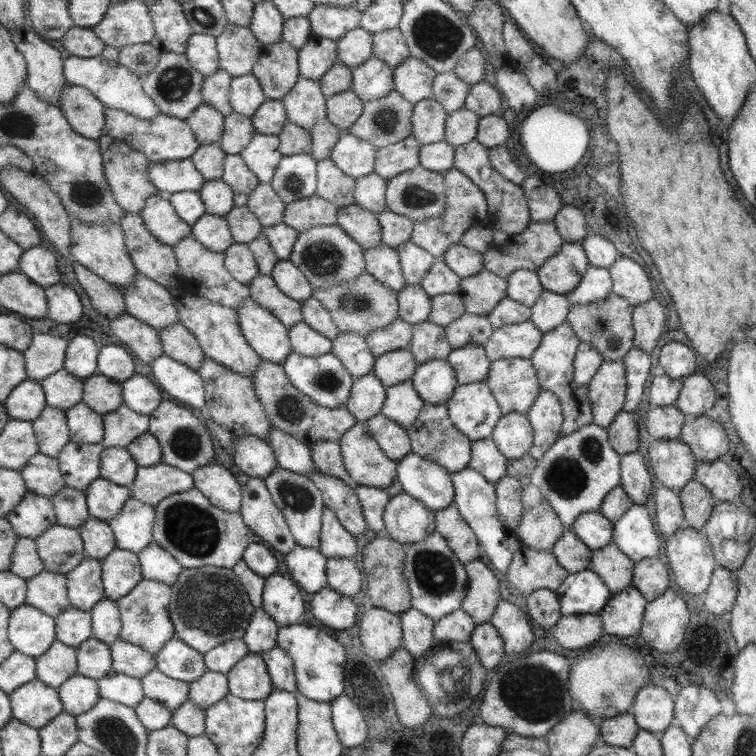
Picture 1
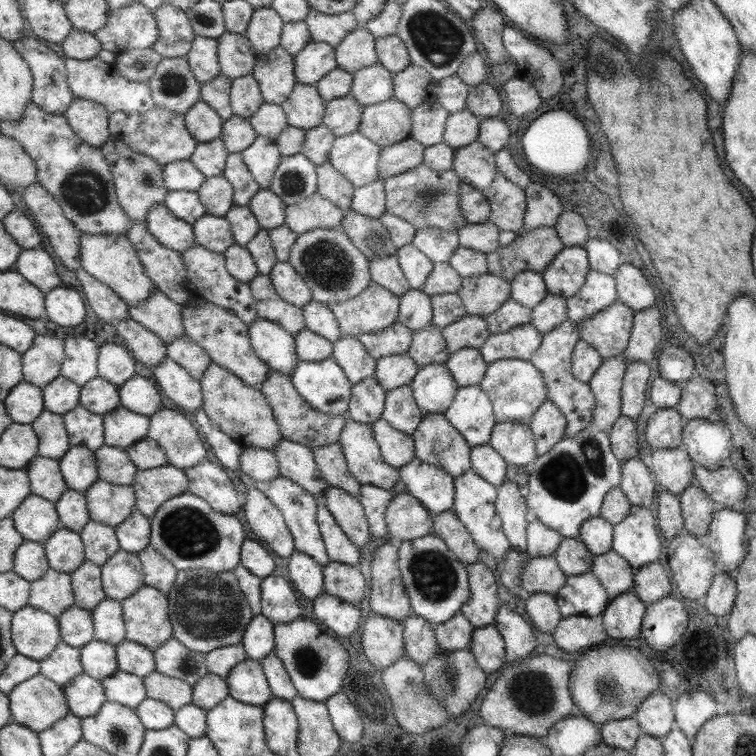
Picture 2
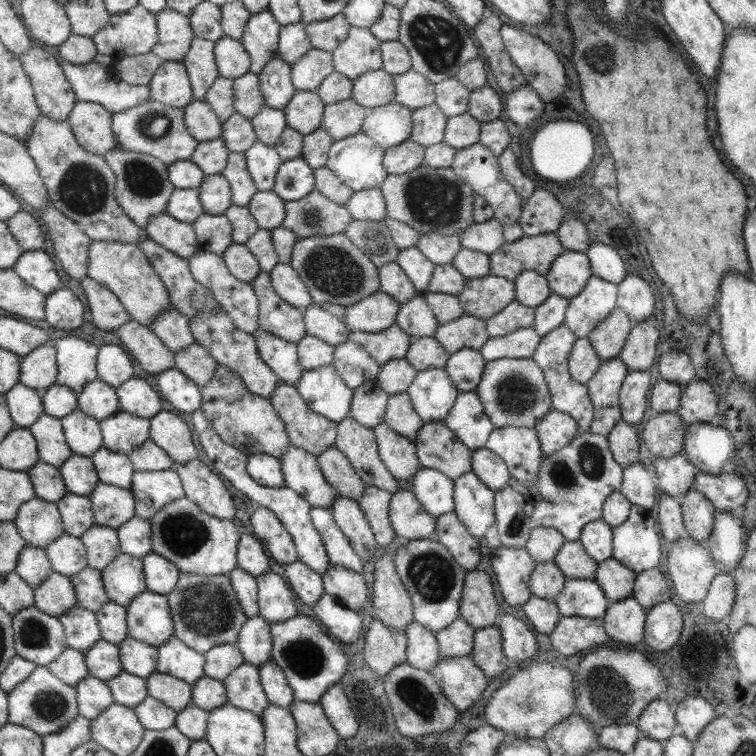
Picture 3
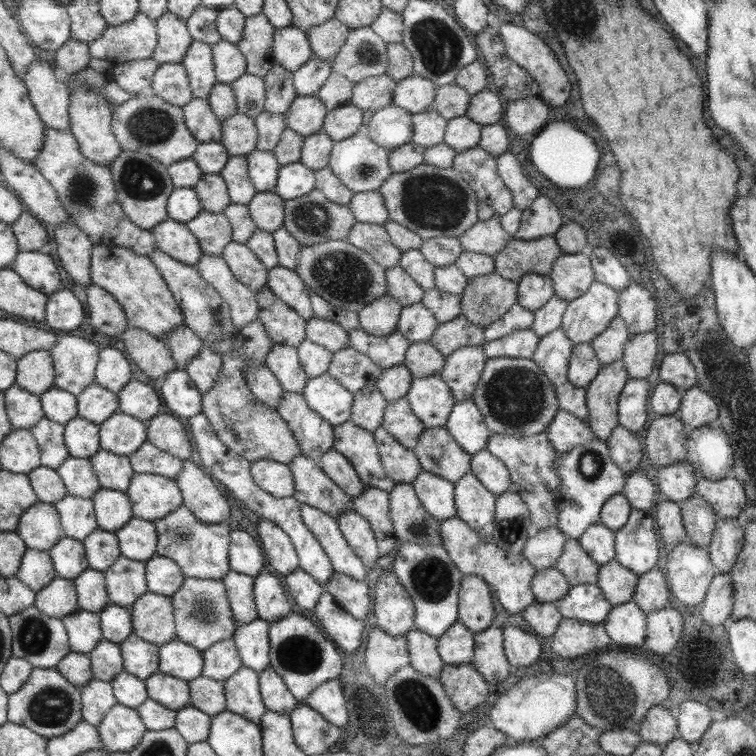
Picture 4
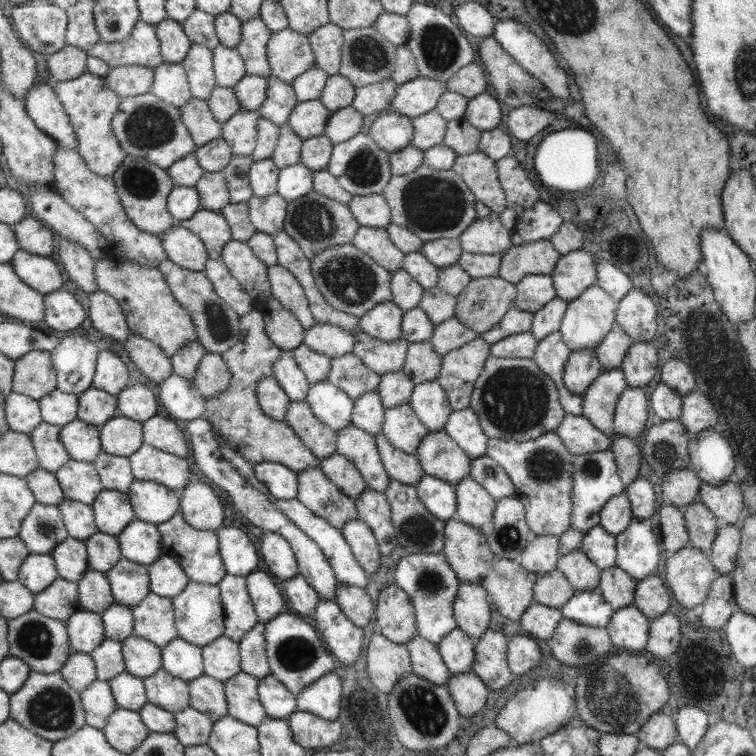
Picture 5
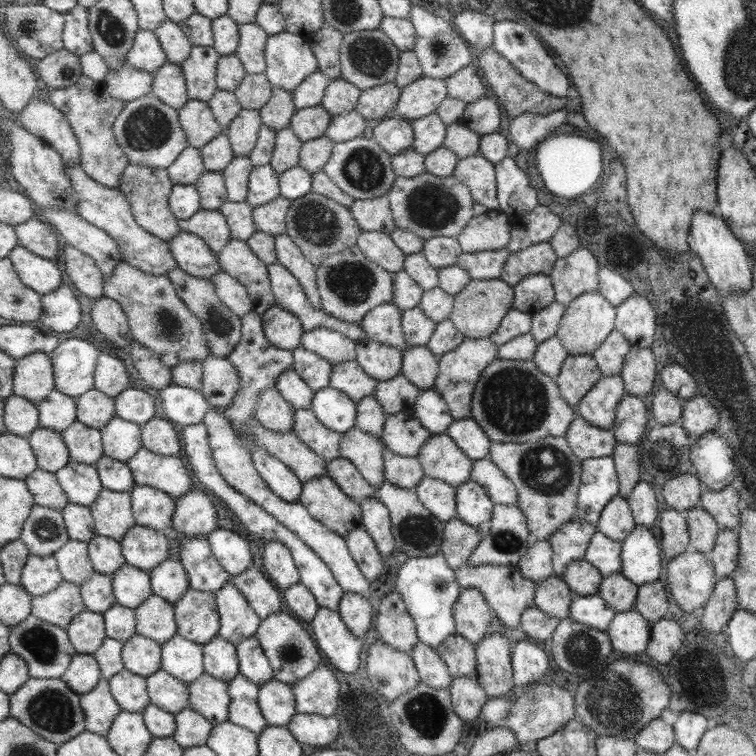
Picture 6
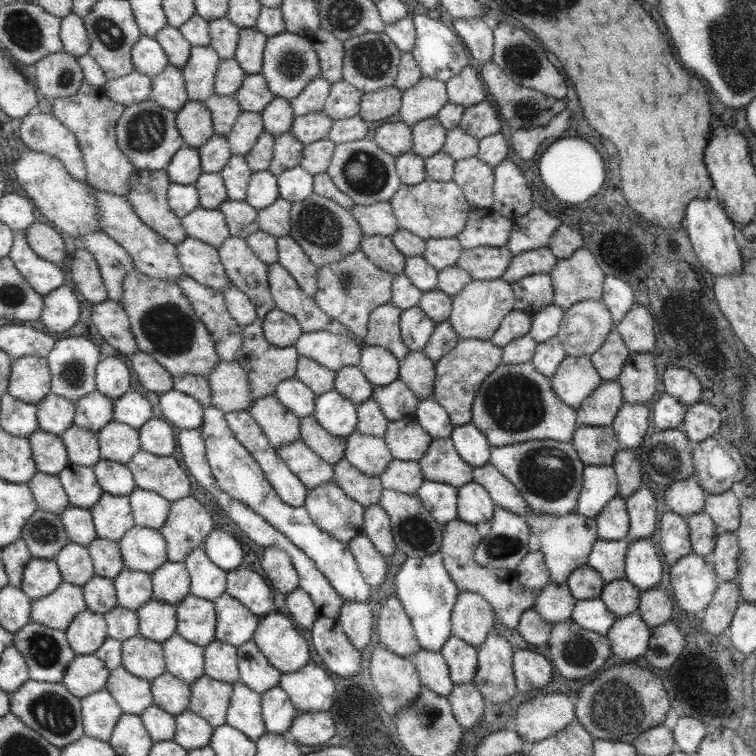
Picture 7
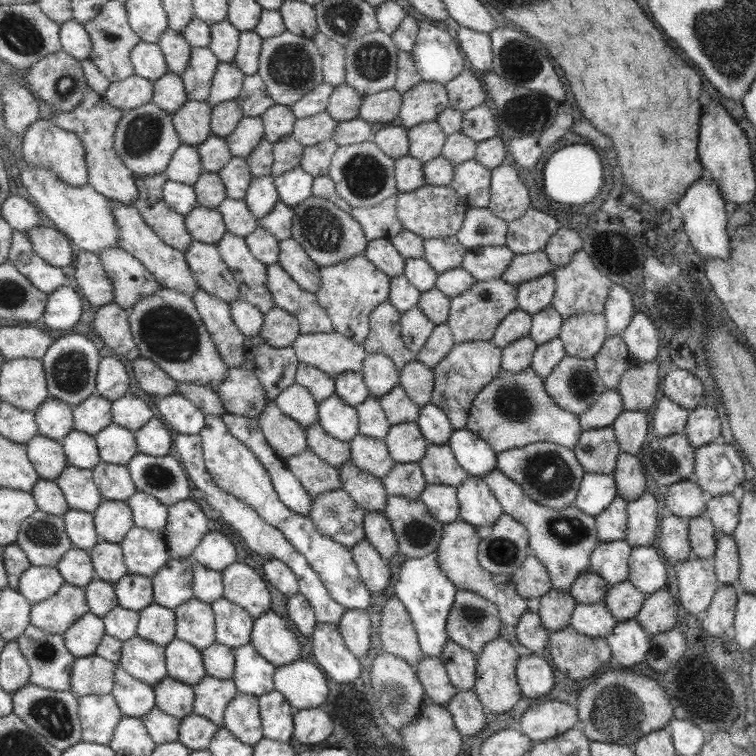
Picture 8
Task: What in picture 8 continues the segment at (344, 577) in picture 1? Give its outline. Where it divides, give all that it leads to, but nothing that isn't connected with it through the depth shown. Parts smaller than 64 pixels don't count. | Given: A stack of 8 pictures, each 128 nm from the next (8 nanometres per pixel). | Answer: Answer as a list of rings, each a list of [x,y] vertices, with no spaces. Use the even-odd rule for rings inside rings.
[[[348,608],[338,624],[349,650],[361,659],[371,648],[371,616],[365,610]]]

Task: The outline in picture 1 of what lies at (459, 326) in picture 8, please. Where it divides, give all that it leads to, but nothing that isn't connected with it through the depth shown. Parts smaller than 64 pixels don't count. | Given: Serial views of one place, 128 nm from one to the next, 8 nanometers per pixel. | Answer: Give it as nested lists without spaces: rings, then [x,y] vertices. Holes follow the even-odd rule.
[[[482,268],[461,281],[459,294],[471,314],[488,315],[507,296],[507,278]]]

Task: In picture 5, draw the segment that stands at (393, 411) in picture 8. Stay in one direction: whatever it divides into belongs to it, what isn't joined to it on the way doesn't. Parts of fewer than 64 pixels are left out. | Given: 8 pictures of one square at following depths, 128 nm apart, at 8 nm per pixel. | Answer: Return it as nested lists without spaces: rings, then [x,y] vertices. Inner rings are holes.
[[[397,371],[382,376],[382,382],[377,389],[386,409],[411,402],[416,389],[416,383],[403,371]]]

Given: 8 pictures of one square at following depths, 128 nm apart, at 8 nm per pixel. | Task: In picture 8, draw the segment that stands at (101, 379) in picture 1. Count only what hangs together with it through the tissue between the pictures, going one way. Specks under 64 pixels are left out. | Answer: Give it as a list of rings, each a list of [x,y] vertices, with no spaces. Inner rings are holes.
[[[99,394],[75,406],[74,427],[76,430],[96,437],[112,424],[112,402]]]

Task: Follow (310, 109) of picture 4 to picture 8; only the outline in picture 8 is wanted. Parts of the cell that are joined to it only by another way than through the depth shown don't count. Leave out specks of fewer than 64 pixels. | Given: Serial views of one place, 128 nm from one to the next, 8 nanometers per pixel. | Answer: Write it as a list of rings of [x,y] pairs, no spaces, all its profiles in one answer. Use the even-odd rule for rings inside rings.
[[[327,112],[316,114],[298,119],[292,135],[305,146],[315,146],[333,139],[338,124],[339,122]]]

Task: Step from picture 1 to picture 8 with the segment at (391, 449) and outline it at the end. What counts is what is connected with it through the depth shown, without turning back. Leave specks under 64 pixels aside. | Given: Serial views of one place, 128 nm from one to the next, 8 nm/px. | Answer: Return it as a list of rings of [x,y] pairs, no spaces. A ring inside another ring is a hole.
[[[396,463],[382,481],[388,495],[412,500],[420,499],[428,484],[420,463]]]

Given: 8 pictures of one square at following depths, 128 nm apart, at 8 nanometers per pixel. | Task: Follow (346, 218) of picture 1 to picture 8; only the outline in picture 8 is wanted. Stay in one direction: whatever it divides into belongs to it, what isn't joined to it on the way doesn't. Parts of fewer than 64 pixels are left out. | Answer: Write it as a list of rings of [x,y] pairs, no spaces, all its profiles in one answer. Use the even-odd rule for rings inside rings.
[[[390,239],[369,241],[365,255],[390,277],[403,275],[405,272],[406,258],[397,250]]]

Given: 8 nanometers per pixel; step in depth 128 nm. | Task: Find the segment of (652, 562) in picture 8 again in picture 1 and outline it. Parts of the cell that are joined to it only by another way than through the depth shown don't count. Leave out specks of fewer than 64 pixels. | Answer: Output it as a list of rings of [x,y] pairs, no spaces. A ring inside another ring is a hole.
[[[631,505],[612,523],[610,542],[633,562],[657,556],[659,541],[644,505]]]

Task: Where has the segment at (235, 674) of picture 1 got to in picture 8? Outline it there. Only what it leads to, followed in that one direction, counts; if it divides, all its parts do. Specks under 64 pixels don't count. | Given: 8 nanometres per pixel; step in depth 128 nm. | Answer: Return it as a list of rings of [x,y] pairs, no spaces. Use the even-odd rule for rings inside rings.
[[[238,692],[226,710],[224,726],[232,730],[241,741],[256,746],[264,738],[260,697]]]

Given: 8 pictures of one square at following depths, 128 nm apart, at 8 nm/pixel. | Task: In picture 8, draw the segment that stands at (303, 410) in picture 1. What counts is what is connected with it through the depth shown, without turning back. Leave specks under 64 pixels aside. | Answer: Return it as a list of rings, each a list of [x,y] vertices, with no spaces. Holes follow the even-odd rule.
[[[318,423],[306,428],[306,434],[309,449],[329,464],[339,468],[345,462],[352,460],[352,443],[334,438]]]

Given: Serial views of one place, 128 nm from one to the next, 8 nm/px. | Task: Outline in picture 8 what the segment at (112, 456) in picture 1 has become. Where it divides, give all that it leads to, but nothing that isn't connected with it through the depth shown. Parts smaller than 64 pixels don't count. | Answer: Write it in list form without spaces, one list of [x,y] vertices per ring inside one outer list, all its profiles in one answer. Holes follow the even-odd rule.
[[[101,461],[94,469],[94,478],[104,499],[128,501],[136,494],[136,482],[128,466]]]

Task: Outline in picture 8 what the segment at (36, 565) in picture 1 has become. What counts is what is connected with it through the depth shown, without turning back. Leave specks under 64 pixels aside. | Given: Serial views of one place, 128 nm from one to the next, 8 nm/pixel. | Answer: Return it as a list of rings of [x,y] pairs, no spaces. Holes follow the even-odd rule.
[[[32,564],[21,577],[19,591],[36,605],[55,596],[64,584],[64,575],[57,567]]]

